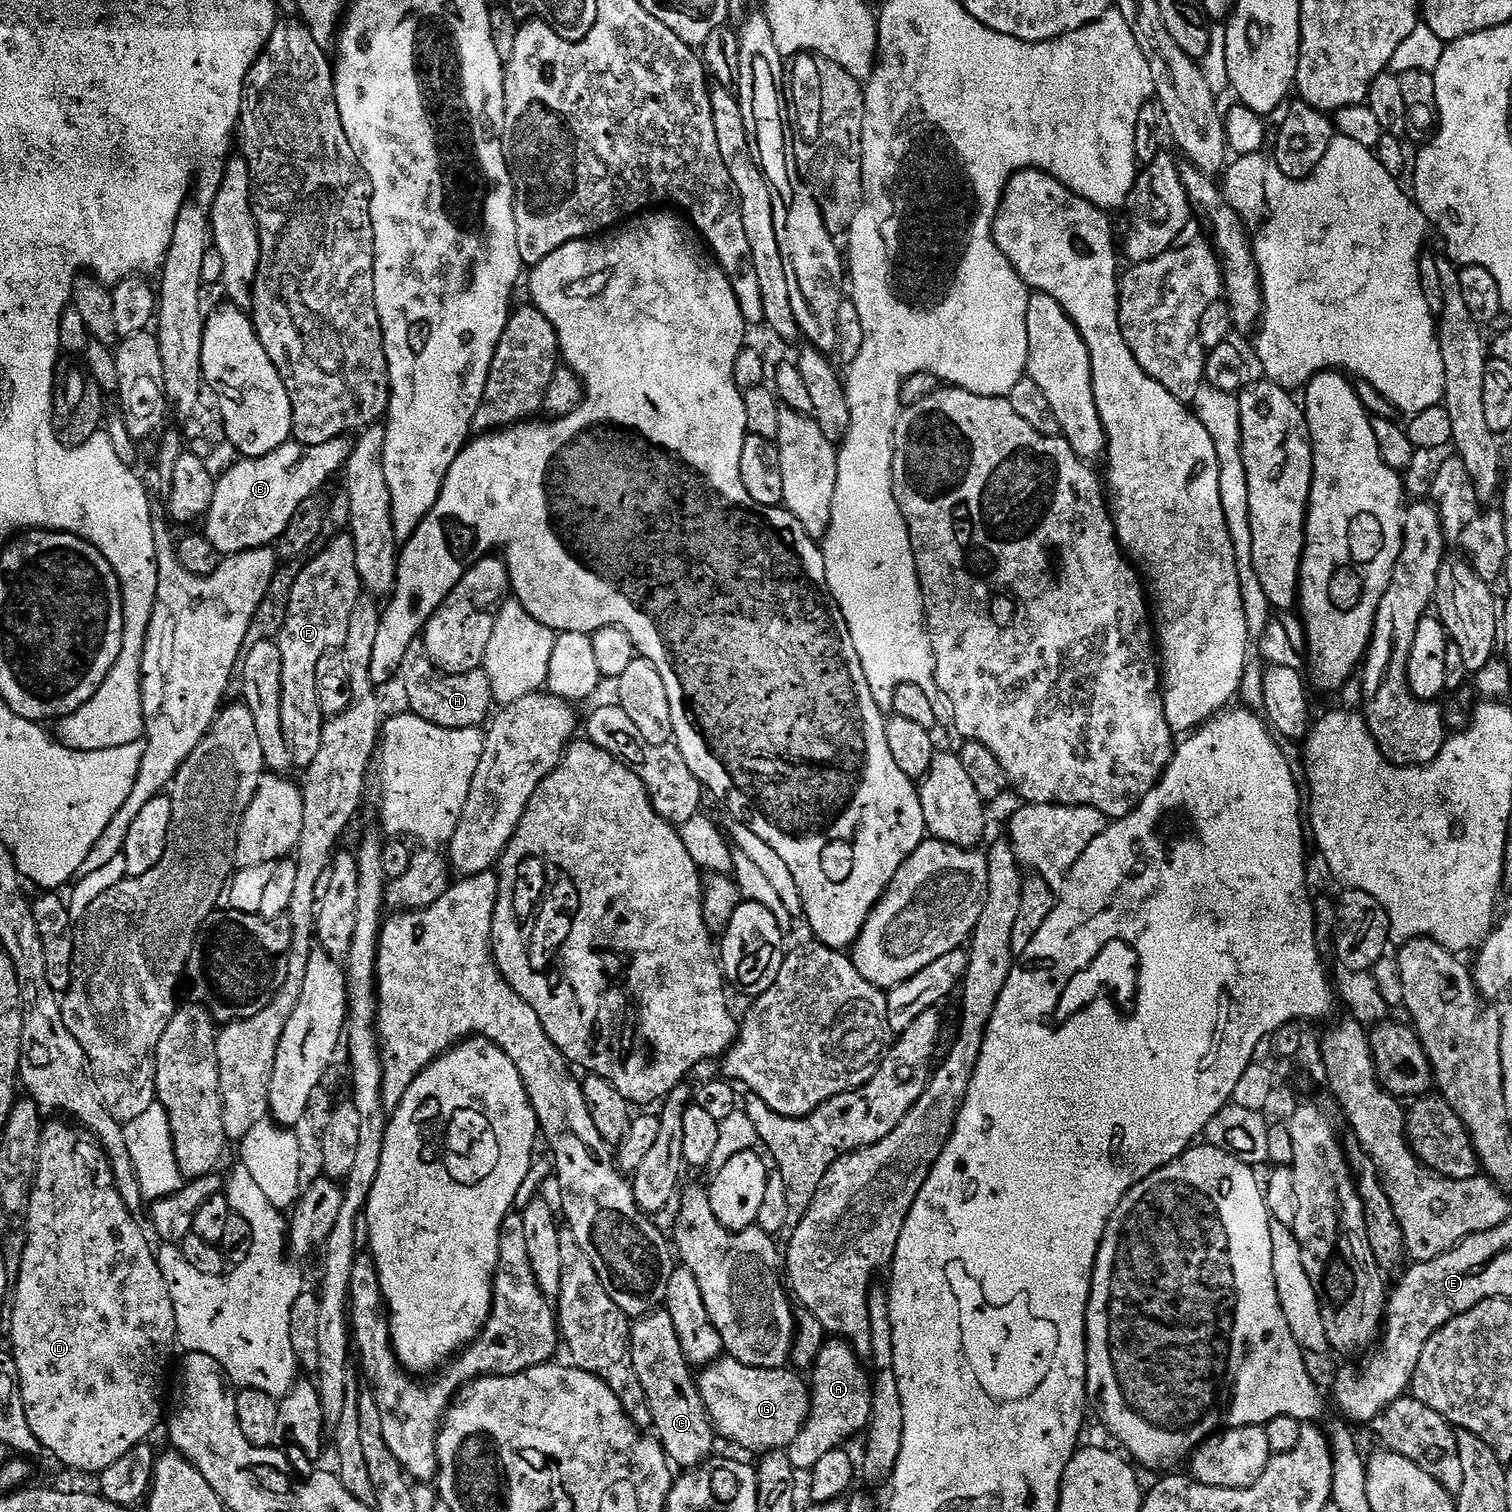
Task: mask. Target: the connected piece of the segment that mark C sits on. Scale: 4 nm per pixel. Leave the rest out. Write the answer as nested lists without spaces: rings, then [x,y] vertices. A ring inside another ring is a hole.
[[[668,1311],[650,1312],[631,1325],[628,1355],[634,1374],[645,1391],[654,1435],[669,1461],[680,1470],[699,1468],[713,1455],[714,1429],[700,1397],[693,1365],[689,1364],[686,1354],[682,1354],[682,1342],[678,1342],[678,1334],[674,1331],[674,1322]]]

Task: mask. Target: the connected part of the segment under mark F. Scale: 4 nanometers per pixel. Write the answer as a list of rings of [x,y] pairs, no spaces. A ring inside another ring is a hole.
[[[337,534],[308,565],[296,573],[296,581],[288,595],[288,609],[275,644],[281,651],[281,728],[289,748],[290,758],[297,769],[303,770],[314,762],[318,746],[322,744],[322,730],[326,719],[318,702],[316,671],[318,658],[327,652],[343,649],[346,629],[350,624],[350,610],[362,594],[362,585],[354,542],[351,535]]]

